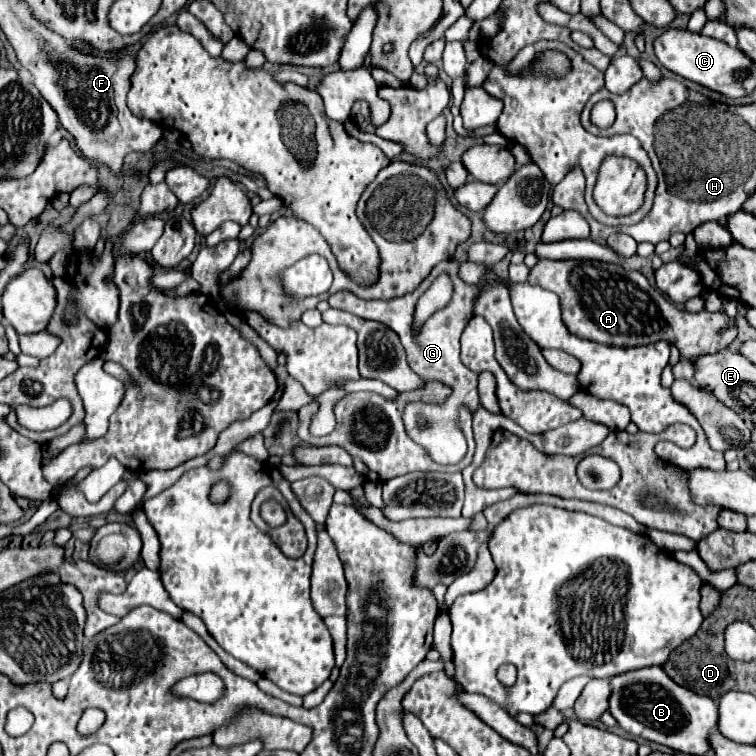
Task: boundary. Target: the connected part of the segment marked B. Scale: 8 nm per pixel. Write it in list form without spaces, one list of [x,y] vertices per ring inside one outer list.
[[[644,667],[626,671],[610,679],[610,713],[618,725],[632,737],[642,737],[652,743],[668,745],[674,751],[704,755],[708,747],[708,735],[716,729],[716,701],[708,695],[698,695],[680,687],[664,675],[662,667]]]

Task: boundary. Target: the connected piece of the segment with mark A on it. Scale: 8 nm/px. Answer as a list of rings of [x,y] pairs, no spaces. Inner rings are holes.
[[[542,259],[530,271],[528,281],[556,293],[562,303],[562,319],[566,327],[574,335],[596,343],[636,347],[664,339],[674,343],[682,357],[700,357],[730,347],[738,337],[736,319],[728,317],[724,311],[682,311],[656,287],[652,287],[642,273],[610,263]]]

